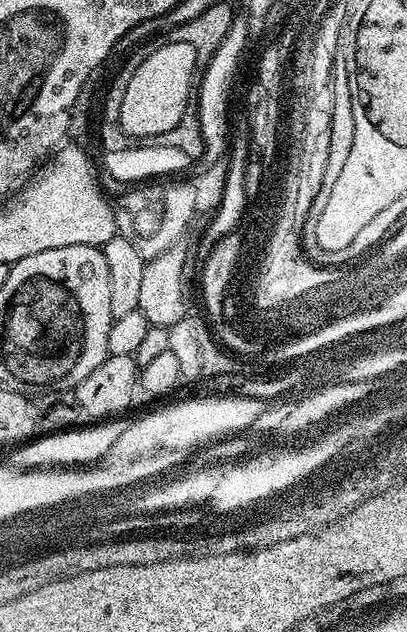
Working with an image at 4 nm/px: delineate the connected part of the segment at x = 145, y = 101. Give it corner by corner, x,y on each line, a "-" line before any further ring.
161,42
157,50
141,57
130,76
130,84
126,84
126,96
122,96
120,126
132,140
156,140
168,134
182,120
182,112
190,100
188,93
194,90
192,73
198,70
194,48
190,44

